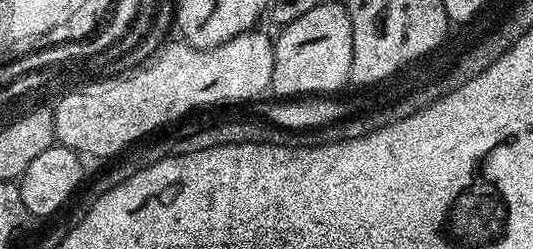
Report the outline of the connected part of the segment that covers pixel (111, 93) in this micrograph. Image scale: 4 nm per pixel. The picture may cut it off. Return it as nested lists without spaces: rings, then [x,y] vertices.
[[[258,32],[241,33],[211,49],[197,49],[185,43],[166,43],[154,56],[147,58],[138,68],[132,69],[130,76],[121,77],[122,81],[94,85],[94,89],[86,89],[85,93],[74,93],[63,101],[58,111],[58,130],[54,132],[57,144],[66,145],[87,158],[110,157],[113,153],[121,154],[129,150],[135,143],[146,139],[141,137],[148,136],[153,129],[158,129],[201,105],[226,105],[229,101],[250,101],[253,97],[260,96],[270,89],[274,41],[268,34]]]

